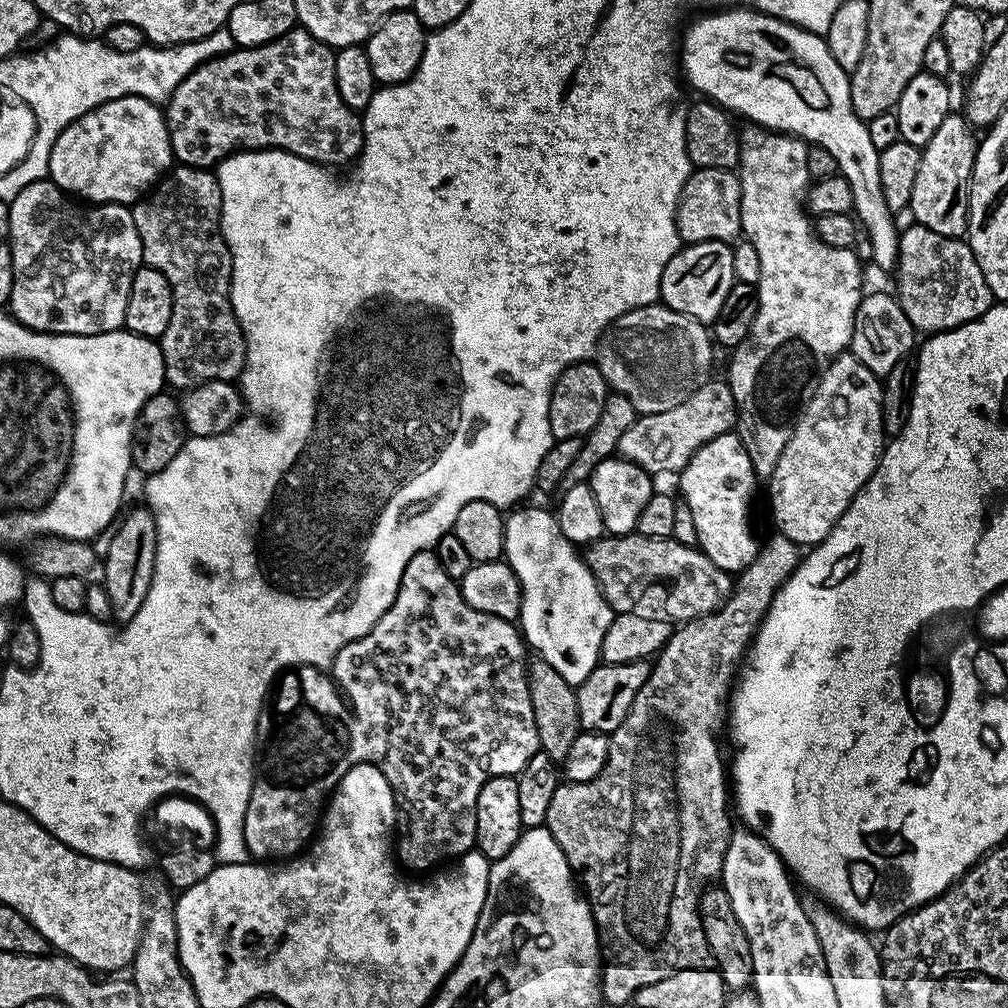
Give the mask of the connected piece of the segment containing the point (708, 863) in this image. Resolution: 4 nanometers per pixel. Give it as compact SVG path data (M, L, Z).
M772 534L767 541L763 541L760 553L735 577L731 593L717 612L711 612L705 616L699 616L697 620L689 620L673 631L662 651L655 657L652 664L652 673L646 678L642 690L634 698L626 718L608 736L608 757L606 766L590 782L578 782L570 784L560 782L554 790L553 798L550 799L546 826L550 834L554 834L554 842L562 846L562 854L566 854L566 862L571 866L573 873L581 874L582 888L588 897L588 903L592 905L592 917L596 919L596 932L600 936L600 951L602 953L602 995L605 1005L633 1003L634 997L642 986L650 986L650 982L662 982L670 974L687 968L710 968L714 961L710 954L710 946L706 942L706 934L702 930L700 921L700 894L709 882L721 875L724 871L724 859L726 858L726 846L732 837L734 823L728 817L730 812L730 788L724 785L726 780L726 760L720 757L720 740L716 735L726 728L726 705L730 700L730 693L734 687L734 681L738 676L738 669L745 659L746 653L760 629L764 615L768 613L768 607L772 605L774 594L787 582L790 574L800 564L802 559L801 545L794 543L790 538L779 534Z

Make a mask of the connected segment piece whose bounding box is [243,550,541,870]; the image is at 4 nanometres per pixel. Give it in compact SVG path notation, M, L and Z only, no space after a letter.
M425 550L414 554L414 558L406 562L406 570L402 572L398 594L386 610L386 614L382 614L382 618L378 618L376 625L362 638L342 646L342 650L336 656L336 661L332 663L330 669L332 680L328 677L327 671L300 666L284 669L272 681L272 686L268 689L268 697L264 699L264 704L260 707L255 728L253 748L255 768L246 818L243 820L243 838L246 839L249 855L253 859L266 862L284 862L295 857L313 839L318 828L318 821L322 816L322 809L336 788L336 783L350 769L359 764L372 764L375 768L380 768L386 782L390 782L396 799L395 831L398 833L398 860L405 869L428 868L424 870L432 870L445 862L455 861L465 852L473 851L476 843L476 803L482 786L490 778L518 777L526 764L530 762L530 758L534 758L536 752L541 751L528 689L529 663L530 652L526 647L526 641L521 629L513 621L494 618L494 614L474 610L474 606L470 606L466 598L462 598L458 581L450 578L446 570L442 570L442 562L438 562L435 551Z

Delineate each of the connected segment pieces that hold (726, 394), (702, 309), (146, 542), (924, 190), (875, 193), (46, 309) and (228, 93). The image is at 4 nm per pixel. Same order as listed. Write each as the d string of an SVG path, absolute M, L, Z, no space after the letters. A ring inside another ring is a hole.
M708 379L702 387L694 390L686 402L661 412L646 412L637 415L634 426L626 430L622 442L618 442L617 453L623 459L642 466L649 474L673 472L679 474L690 462L699 448L714 438L732 432L737 427L736 399L732 388L723 379Z
M723 240L698 242L681 247L679 252L666 262L666 270L662 270L660 283L660 300L670 310L678 314L686 314L699 324L711 326L718 318L718 310L722 310L722 302L726 302L726 294L738 282L734 274L733 245Z
M146 506L132 508L128 513L126 512L123 513L124 521L122 521L122 516L111 533L113 536L108 549L103 549L102 552L104 589L109 595L110 607L114 610L113 621L121 625L128 624L130 618L134 618L134 614L142 610L142 602L146 602L146 594L150 590L150 582L154 578L154 566L156 565L156 519L154 514Z
M949 114L942 118L942 126L934 130L934 138L923 145L918 166L918 178L914 178L914 194L910 205L911 219L917 224L934 230L934 234L960 238L968 231L968 188L972 184L974 158L978 147L978 136L971 124L960 114Z
M747 6L726 8L700 14L685 32L683 29L682 43L678 48L678 68L686 84L688 79L687 87L700 92L696 94L711 100L713 104L720 105L725 112L737 117L745 116L749 125L767 128L769 132L786 132L800 137L809 145L830 150L837 173L850 182L850 194L854 194L854 215L862 225L863 235L864 232L868 235L872 260L882 271L891 273L898 262L901 229L896 228L897 217L890 206L886 206L880 173L880 151L870 138L867 123L858 118L852 105L849 73L844 72L838 62L834 62L834 54L830 54L825 37L815 36L797 24L788 24L776 16L767 16L765 12L757 12Z
M51 179L30 182L8 204L8 239L12 245L14 286L10 315L35 332L53 332L67 336L93 336L119 332L124 328L130 282L144 264L138 226L134 226L131 207L123 204L81 202L63 192Z
M295 27L282 38L278 38L269 44L263 44L257 48L233 47L231 52L225 52L223 56L215 56L213 60L208 60L204 64L197 66L188 77L185 78L166 101L166 119L168 122L168 133L172 143L173 157L181 165L190 168L215 169L221 160L231 156L234 152L241 150L259 150L261 148L275 148L282 152L293 152L295 156L301 156L307 160L315 160L316 163L325 166L336 166L332 164L348 164L359 157L364 151L364 122L361 113L354 111L346 102L342 102L342 94L338 94L338 86L334 78L334 62L336 52L323 44L318 38L306 31L305 28Z

